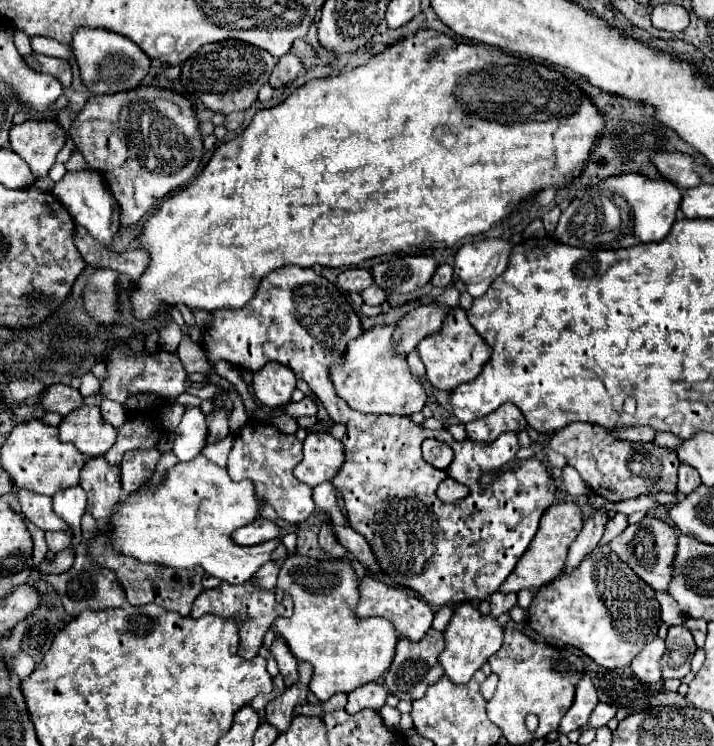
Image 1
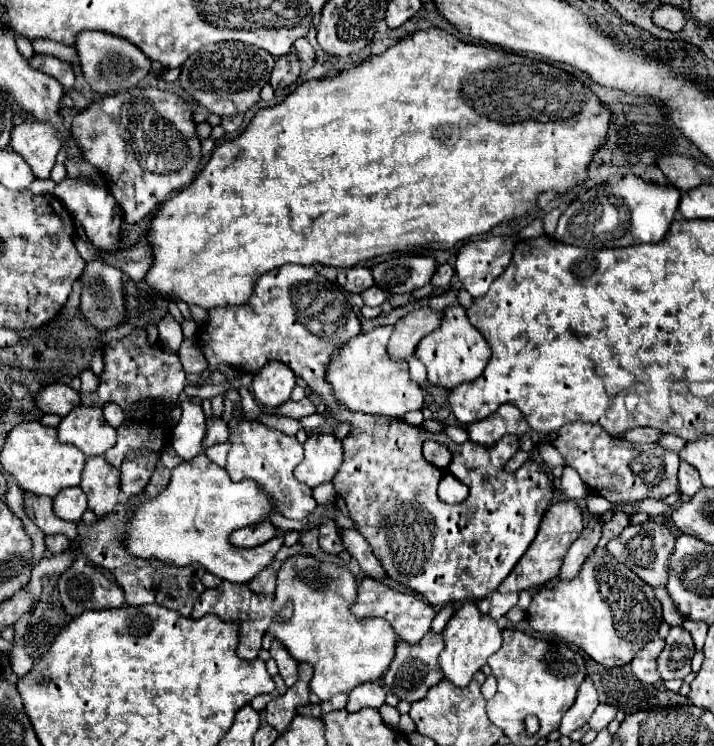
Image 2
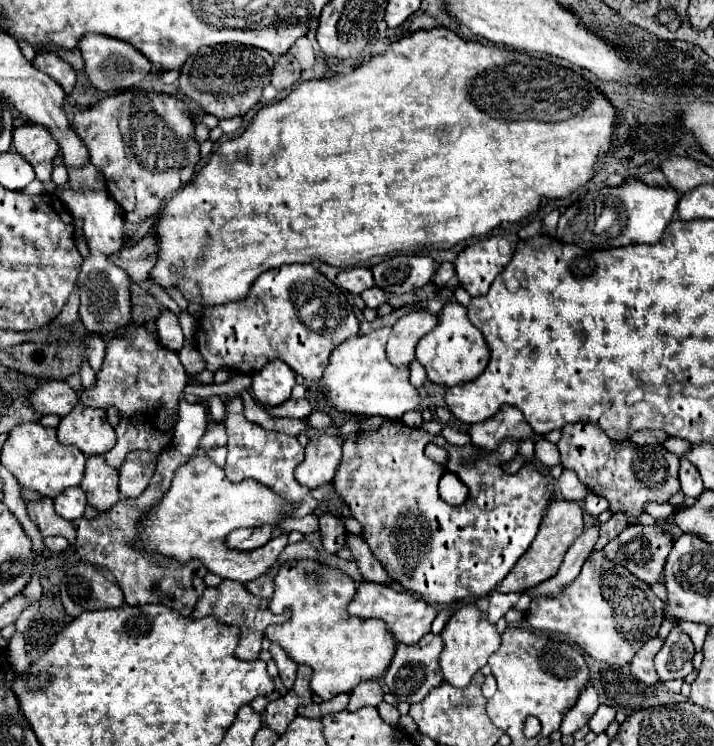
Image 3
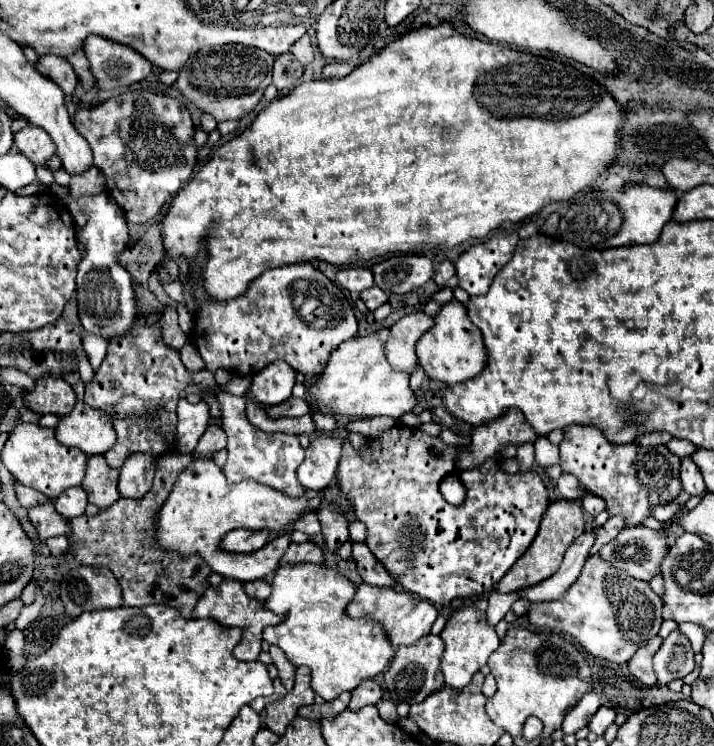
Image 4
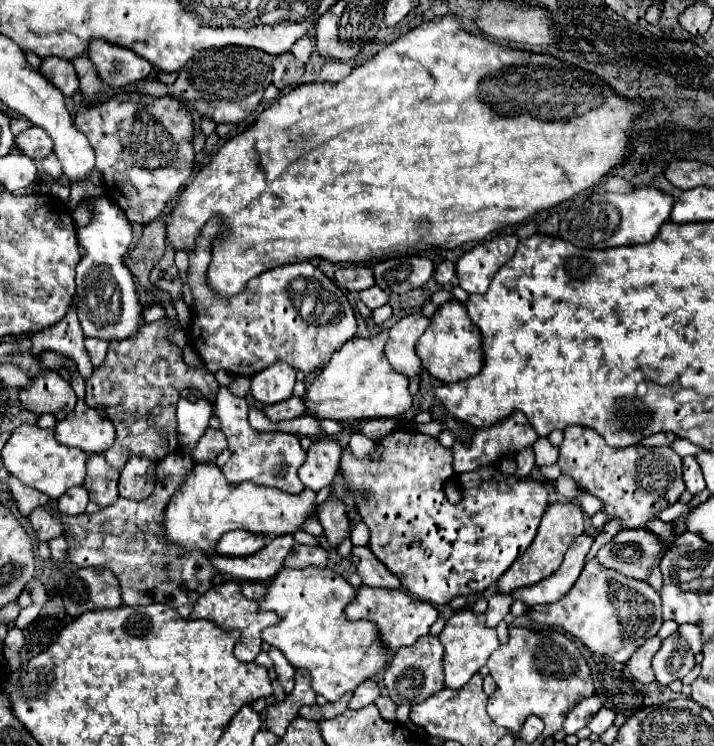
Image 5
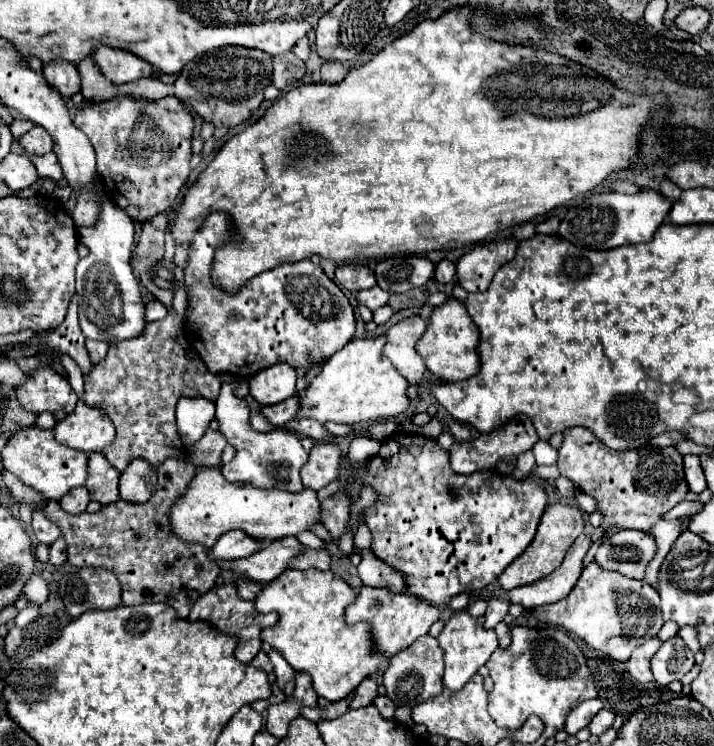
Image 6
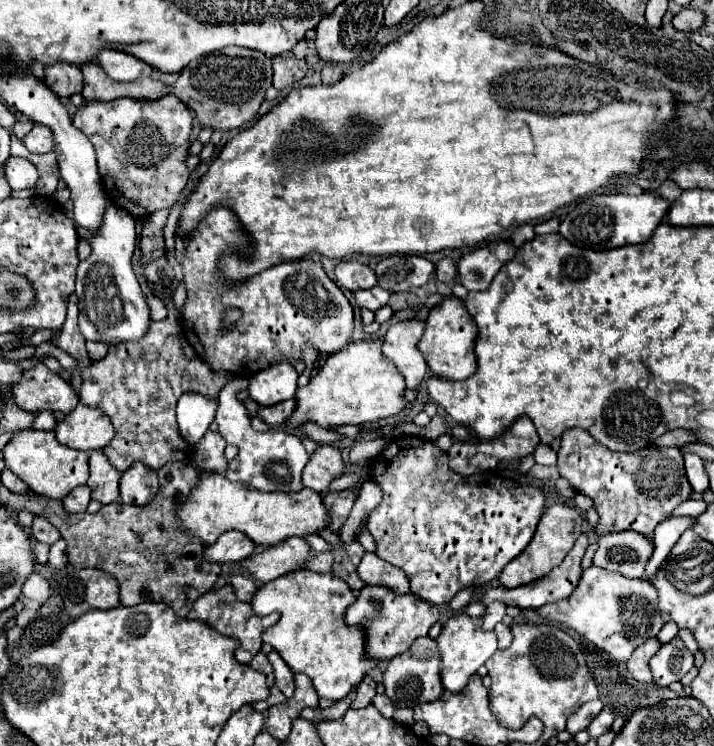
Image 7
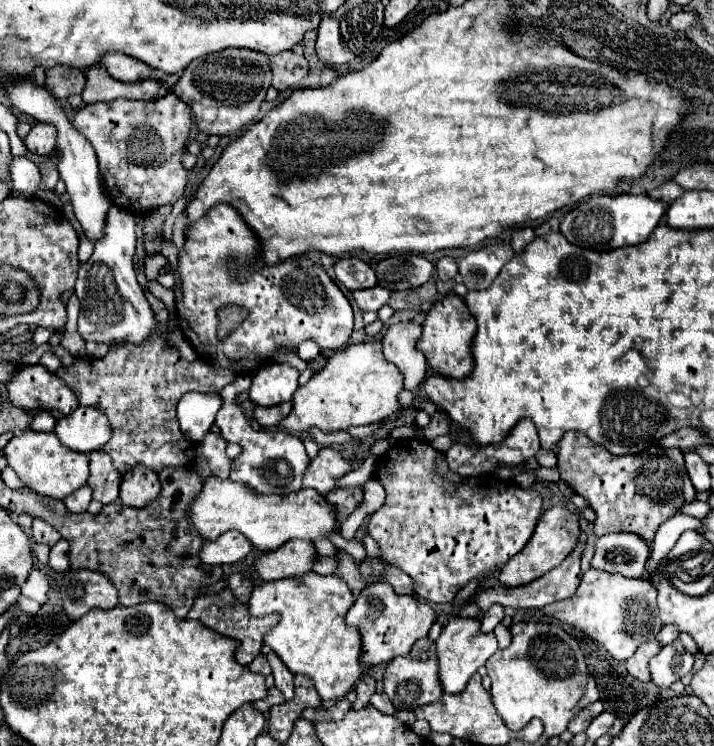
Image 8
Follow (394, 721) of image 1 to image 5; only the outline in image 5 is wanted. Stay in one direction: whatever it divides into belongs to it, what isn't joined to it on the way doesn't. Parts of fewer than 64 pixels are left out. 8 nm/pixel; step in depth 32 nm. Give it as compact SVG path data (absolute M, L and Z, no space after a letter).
M380 696L380 700L376 700L374 704L378 706L380 716L382 716L384 720L390 720L390 722L396 720L396 704L394 704L388 696Z

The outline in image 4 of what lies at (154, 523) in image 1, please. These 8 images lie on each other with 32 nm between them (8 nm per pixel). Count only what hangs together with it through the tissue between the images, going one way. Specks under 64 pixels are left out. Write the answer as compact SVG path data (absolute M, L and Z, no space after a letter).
M194 458L194 462L188 466L188 472L180 476L180 480L176 482L176 490L172 490L172 494L164 502L164 508L160 510L156 540L158 544L162 544L162 548L176 550L182 556L192 554L204 556L204 560L208 560L208 566L224 578L240 582L266 580L268 574L274 574L280 568L280 560L286 548L292 544L290 534L272 538L264 548L256 550L250 556L234 556L230 552L222 552L220 550L222 536L236 528L270 530L278 534L292 532L292 524L304 516L310 498L312 498L310 490L304 496L292 498L282 492L276 492L274 488L256 484L252 480L232 484L226 480L224 472L212 460Z

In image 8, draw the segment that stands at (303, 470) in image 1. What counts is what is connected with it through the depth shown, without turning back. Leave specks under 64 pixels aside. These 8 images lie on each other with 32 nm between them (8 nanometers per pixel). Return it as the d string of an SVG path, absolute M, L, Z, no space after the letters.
M322 448L318 456L310 462L306 476L304 476L304 488L314 488L322 496L332 492L336 488L336 482L352 472L352 460L342 458L342 454L334 448Z

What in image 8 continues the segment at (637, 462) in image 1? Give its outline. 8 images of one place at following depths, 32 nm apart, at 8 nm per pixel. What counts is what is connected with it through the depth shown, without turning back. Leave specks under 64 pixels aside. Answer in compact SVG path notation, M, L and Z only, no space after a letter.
M566 432L564 440L560 440L558 472L596 512L592 524L596 536L632 532L652 544L658 526L672 518L684 504L696 500L696 488L684 468L684 456L676 448L648 448L638 456L618 458L606 448L592 444L584 434Z

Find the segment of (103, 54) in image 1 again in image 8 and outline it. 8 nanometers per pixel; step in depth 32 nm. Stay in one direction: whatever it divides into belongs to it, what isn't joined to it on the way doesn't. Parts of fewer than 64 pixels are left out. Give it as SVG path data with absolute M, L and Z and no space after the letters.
M106 54L102 58L102 64L110 72L112 78L124 82L124 84L136 84L152 76L152 68L144 62L138 62L126 54Z

